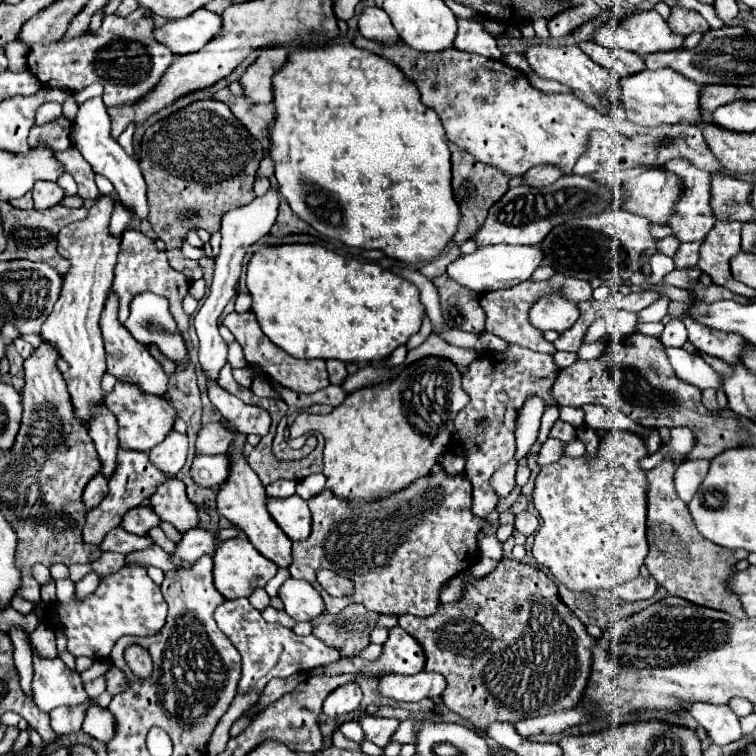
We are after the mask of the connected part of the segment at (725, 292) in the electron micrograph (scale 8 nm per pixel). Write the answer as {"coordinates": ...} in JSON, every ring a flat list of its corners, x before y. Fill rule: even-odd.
{"coordinates":[[697,283,697,285,693,287,693,293,695,293,695,297,697,297,697,299,703,299,703,301,707,301,707,303,713,303,713,301,719,301,719,299,733,299,733,301,737,301,737,303,745,303,745,301,749,303,749,301,751,301,751,299,739,297,739,295,731,293,729,289,719,287,719,285,703,287,701,283]]}

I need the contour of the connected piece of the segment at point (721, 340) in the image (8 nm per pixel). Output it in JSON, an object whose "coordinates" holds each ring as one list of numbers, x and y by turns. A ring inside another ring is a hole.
{"coordinates":[[685,317,683,323,689,331,689,341,699,351,723,359,729,365,733,365,733,361,741,361,745,339,741,339,737,333,723,333,717,329,709,329,705,325,699,325,691,317]]}

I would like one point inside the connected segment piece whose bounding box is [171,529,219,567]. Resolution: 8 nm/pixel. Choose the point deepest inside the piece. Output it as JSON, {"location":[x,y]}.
{"location":[200,542]}

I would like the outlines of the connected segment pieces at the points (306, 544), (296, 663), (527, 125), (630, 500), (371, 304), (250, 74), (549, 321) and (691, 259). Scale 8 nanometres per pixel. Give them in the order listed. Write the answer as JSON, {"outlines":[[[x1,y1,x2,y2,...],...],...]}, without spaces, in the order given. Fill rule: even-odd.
{"outlines":[[[447,473,427,475,411,483,407,489,393,493,385,501,371,503,351,503,335,497,325,489,317,497,309,499,309,509,313,513,313,531,309,539,293,543,293,563,291,577,309,581,325,599,327,613,341,613,351,603,361,603,369,611,389,613,389,615,417,615,429,617,439,607,439,591,445,581,463,573,479,561,477,537,487,525,487,519,473,515,472,485,463,477,449,477],[317,569,331,569,355,583,357,597,331,597,315,579]],[[247,599,225,601,215,609,215,621,219,629,231,639,243,661,243,673,239,681,239,693,263,691,273,677,291,677,301,671,311,671,321,665,339,659,337,649,323,645,315,635,299,637,291,629,279,623,265,623,261,611,257,611]],[[359,33,353,45,395,63,415,83,421,101,439,115,451,143,475,155,477,161,503,169,511,177,525,175,531,167,543,163,557,165,569,175,589,143,589,133,611,127,611,117,595,113,589,105,577,101,577,97,537,91,525,73,511,69,503,61,485,59,455,47,441,53,419,53,403,41,385,47]],[[609,431,593,459,561,457,535,477,533,505,539,513,533,557,571,591,615,589,639,575,647,557,647,477,639,461,649,457,643,437]],[[321,245,261,247,249,261,249,267,247,267,247,289,249,289,251,297,253,297,253,307,251,309,257,315,257,321,261,325,263,333,277,347,281,347,285,353,289,353,291,357,297,357,297,359,325,359,325,361,327,359,339,359,343,363,377,363,377,361,383,361,385,357,389,357,397,347,405,345,409,341,409,337,415,335,421,329,421,323,423,323,423,317,425,317,425,305,419,299,419,289,411,281,407,281,407,279,403,279,403,277,379,267,377,263,359,263,355,259,341,257,341,255,329,251,329,249,321,247]],[[265,49,259,59,245,71,241,85,245,87,245,97,255,103,273,101,273,73,287,63,287,49]],[[551,293,531,307,529,319,541,331,567,331,579,319,579,307,577,303,565,299,563,293]],[[693,241,693,243,683,243,677,251,677,255,673,257,675,261,675,267,695,267,697,265,697,259,699,259,699,247,701,247,701,241]]]}

